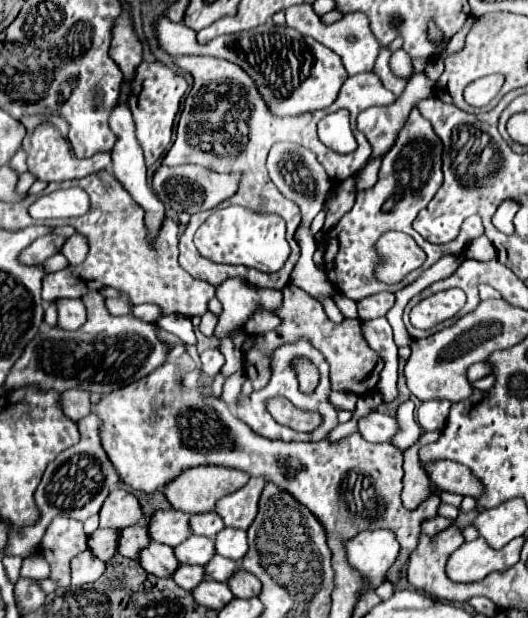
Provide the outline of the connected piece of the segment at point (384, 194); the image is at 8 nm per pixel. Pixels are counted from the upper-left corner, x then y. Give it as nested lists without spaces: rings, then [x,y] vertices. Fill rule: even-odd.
[[[413,107],[407,121],[405,121],[405,129],[401,129],[401,133],[397,135],[397,141],[393,143],[393,149],[389,149],[389,153],[385,153],[385,157],[383,157],[377,183],[371,189],[357,191],[353,209],[333,229],[329,229],[325,233],[325,239],[327,239],[325,257],[323,257],[325,271],[327,271],[331,285],[339,293],[343,293],[345,297],[349,297],[353,301],[361,301],[363,297],[369,297],[379,291],[403,289],[415,277],[419,277],[425,269],[429,269],[435,261],[439,261],[443,255],[451,255],[451,253],[461,255],[465,251],[465,247],[469,245],[469,241],[473,241],[473,237],[483,235],[483,225],[477,215],[473,215],[473,219],[467,219],[467,223],[463,223],[463,229],[459,233],[459,237],[463,237],[463,243],[455,241],[449,245],[433,245],[433,243],[425,241],[411,227],[413,219],[417,217],[417,211],[427,207],[427,203],[433,199],[433,195],[437,193],[437,189],[443,183],[441,149],[443,149],[441,139],[435,135],[431,123],[419,113],[417,107]],[[385,231],[403,231],[403,233],[411,235],[419,243],[419,247],[427,253],[427,261],[421,265],[421,269],[409,273],[403,281],[399,281],[395,285],[379,283],[373,277],[373,267],[377,263],[377,255],[375,255],[373,245]]]

